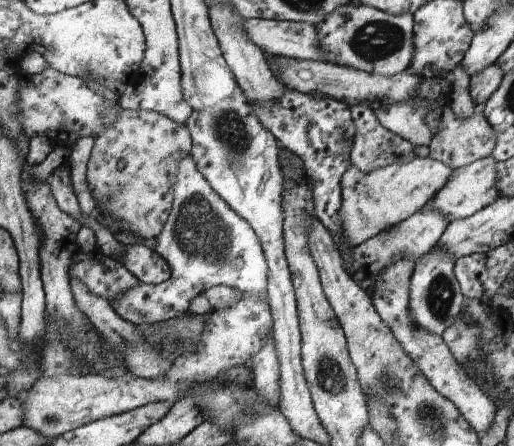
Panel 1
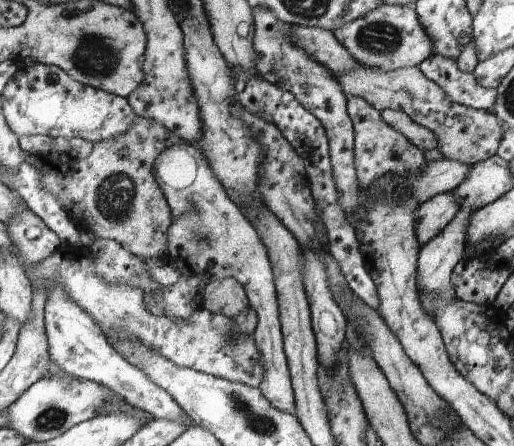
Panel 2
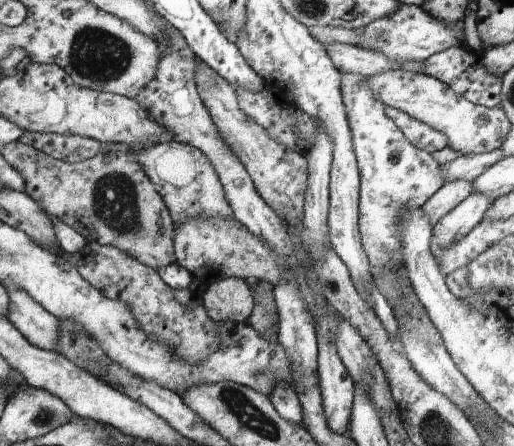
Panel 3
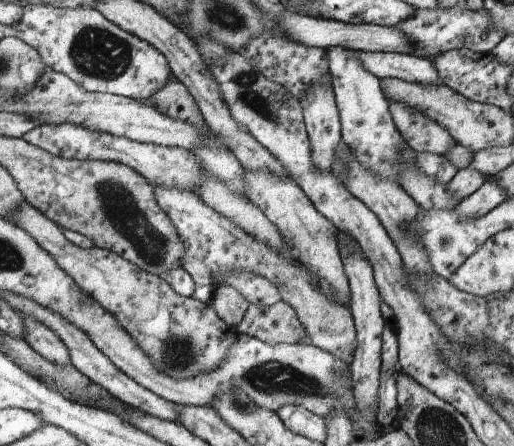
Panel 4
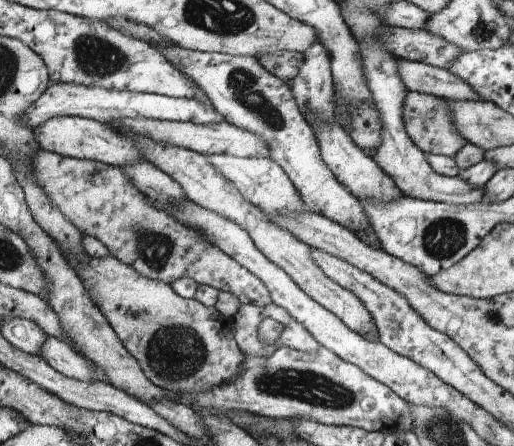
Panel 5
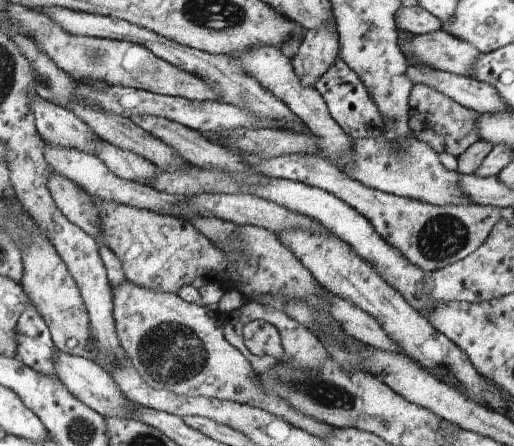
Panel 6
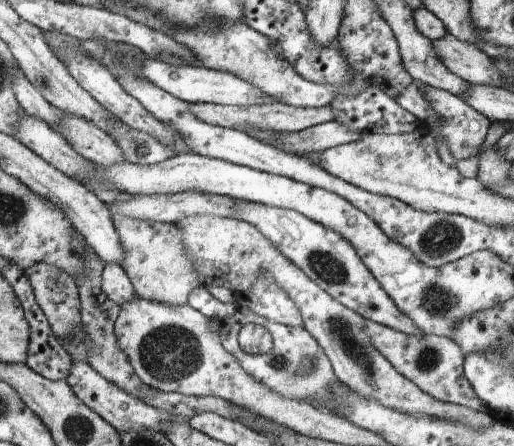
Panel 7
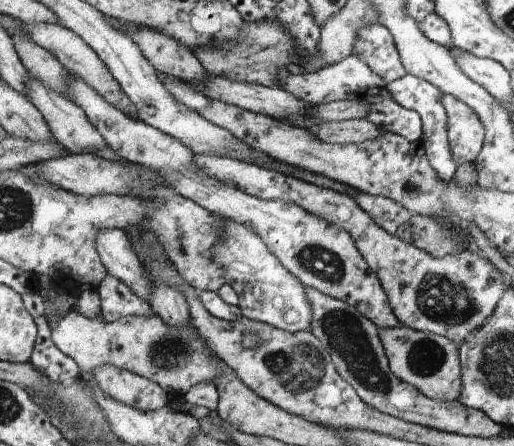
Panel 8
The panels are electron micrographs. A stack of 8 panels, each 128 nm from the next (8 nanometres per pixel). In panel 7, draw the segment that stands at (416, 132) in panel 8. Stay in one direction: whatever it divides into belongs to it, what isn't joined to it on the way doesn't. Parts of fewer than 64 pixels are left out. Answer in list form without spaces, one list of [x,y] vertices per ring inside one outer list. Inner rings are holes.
[[[369,85],[364,92],[356,94],[356,96],[336,94],[336,98],[330,102],[330,108],[334,112],[334,121],[349,126],[350,130],[360,132],[361,135],[363,133],[406,134],[422,127],[419,119],[404,110],[390,96],[386,96],[376,85]]]

